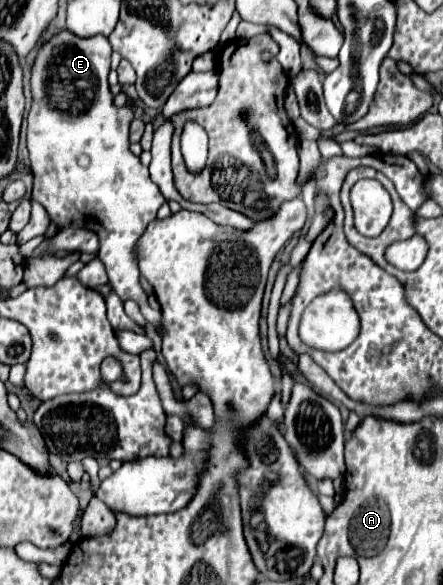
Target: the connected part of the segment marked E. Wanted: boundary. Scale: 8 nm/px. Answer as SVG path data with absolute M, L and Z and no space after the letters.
M59 30L49 42L41 44L31 68L33 104L27 118L27 148L31 170L35 174L31 200L39 202L47 210L57 230L81 226L99 236L99 260L105 264L113 290L123 301L135 300L143 318L159 332L161 312L147 304L147 296L139 284L139 268L133 256L133 246L137 236L141 236L145 226L157 216L157 210L165 198L157 184L151 182L149 170L141 164L139 156L129 150L129 124L133 120L133 110L127 106L113 106L113 94L107 84L109 62L111 44L101 34L79 38L69 30Z

